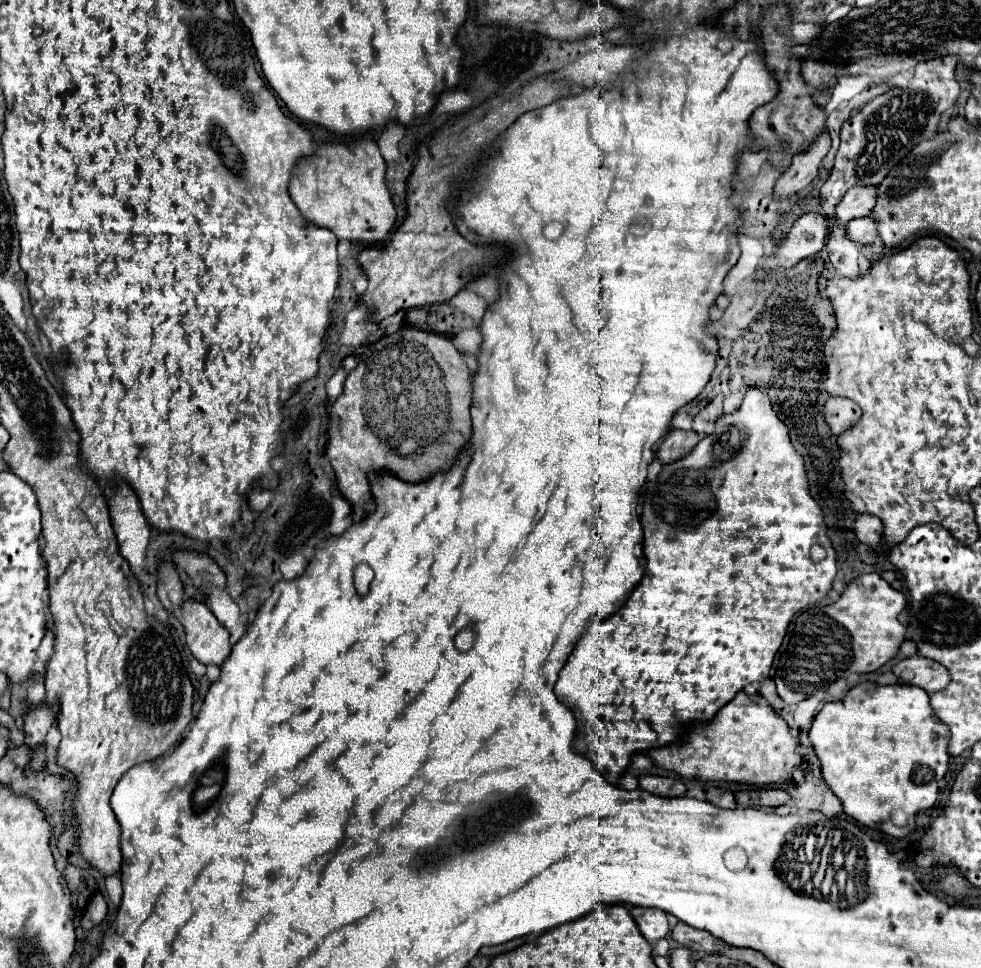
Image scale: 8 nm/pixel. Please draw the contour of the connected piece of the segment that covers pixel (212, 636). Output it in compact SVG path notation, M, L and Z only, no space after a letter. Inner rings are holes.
M185 602L177 618L185 626L187 646L199 662L221 666L229 658L229 632L203 602Z

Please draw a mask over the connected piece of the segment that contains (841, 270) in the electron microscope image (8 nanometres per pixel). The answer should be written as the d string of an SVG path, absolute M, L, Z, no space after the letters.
M839 226L839 228L831 230L831 236L827 238L825 248L829 252L829 260L835 266L837 274L843 276L843 278L857 280L857 278L863 276L863 270L859 266L861 250L855 248L855 244L851 244L851 240L845 238L843 228L845 226Z

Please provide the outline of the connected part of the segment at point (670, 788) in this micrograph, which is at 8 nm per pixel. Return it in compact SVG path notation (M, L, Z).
M645 774L639 778L639 788L657 796L683 796L685 794L685 784L681 780L667 778L667 776Z

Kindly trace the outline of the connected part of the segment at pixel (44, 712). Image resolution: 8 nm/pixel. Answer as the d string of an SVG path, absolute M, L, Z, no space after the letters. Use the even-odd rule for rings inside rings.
M51 706L29 708L25 716L25 744L29 748L45 742L45 736L51 724L55 722L55 714L57 714L57 708L51 708Z

